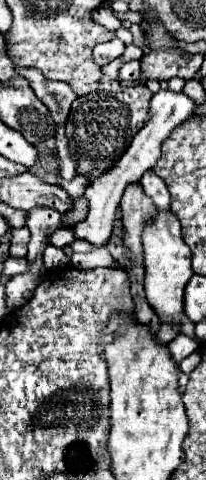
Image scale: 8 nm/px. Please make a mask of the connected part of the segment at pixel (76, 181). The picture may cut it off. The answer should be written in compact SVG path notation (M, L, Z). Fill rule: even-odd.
M57 172L57 178L59 178L57 186L63 188L63 190L69 194L71 200L77 200L79 196L83 196L83 192L85 192L85 177L83 175L75 176L73 180L65 180L65 178Z

